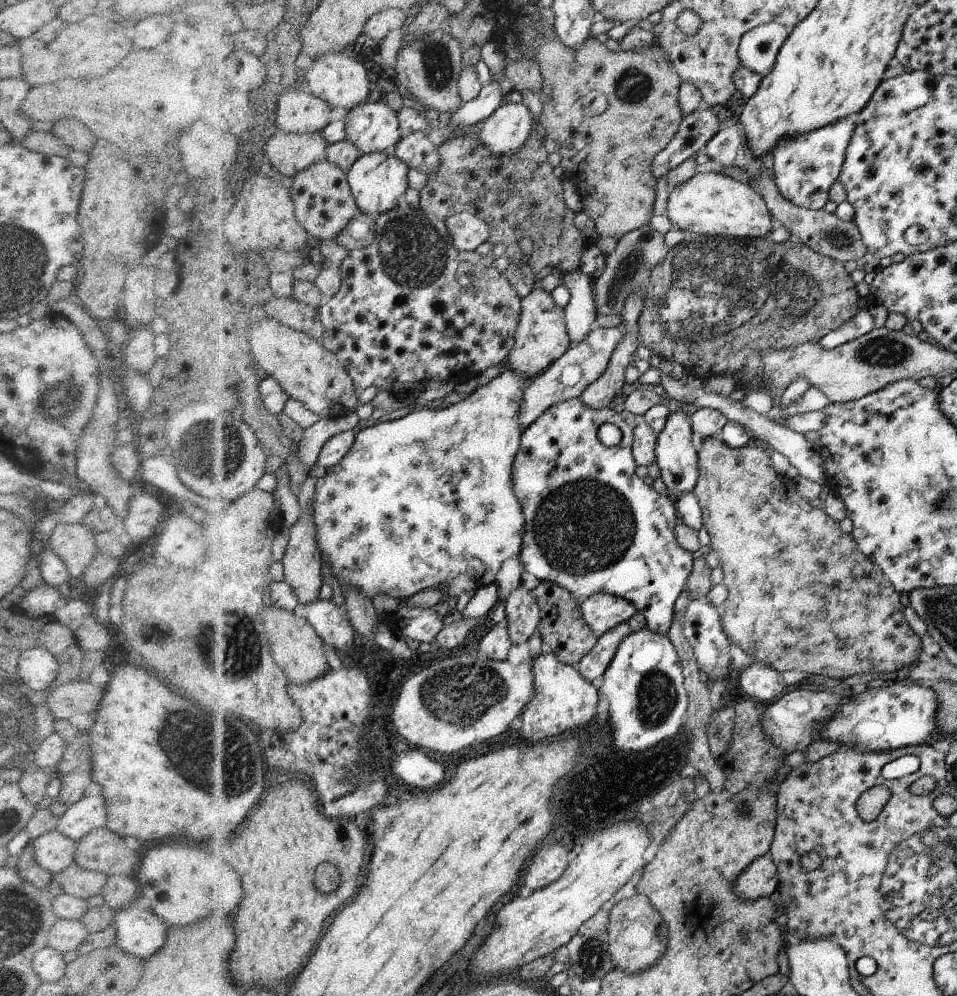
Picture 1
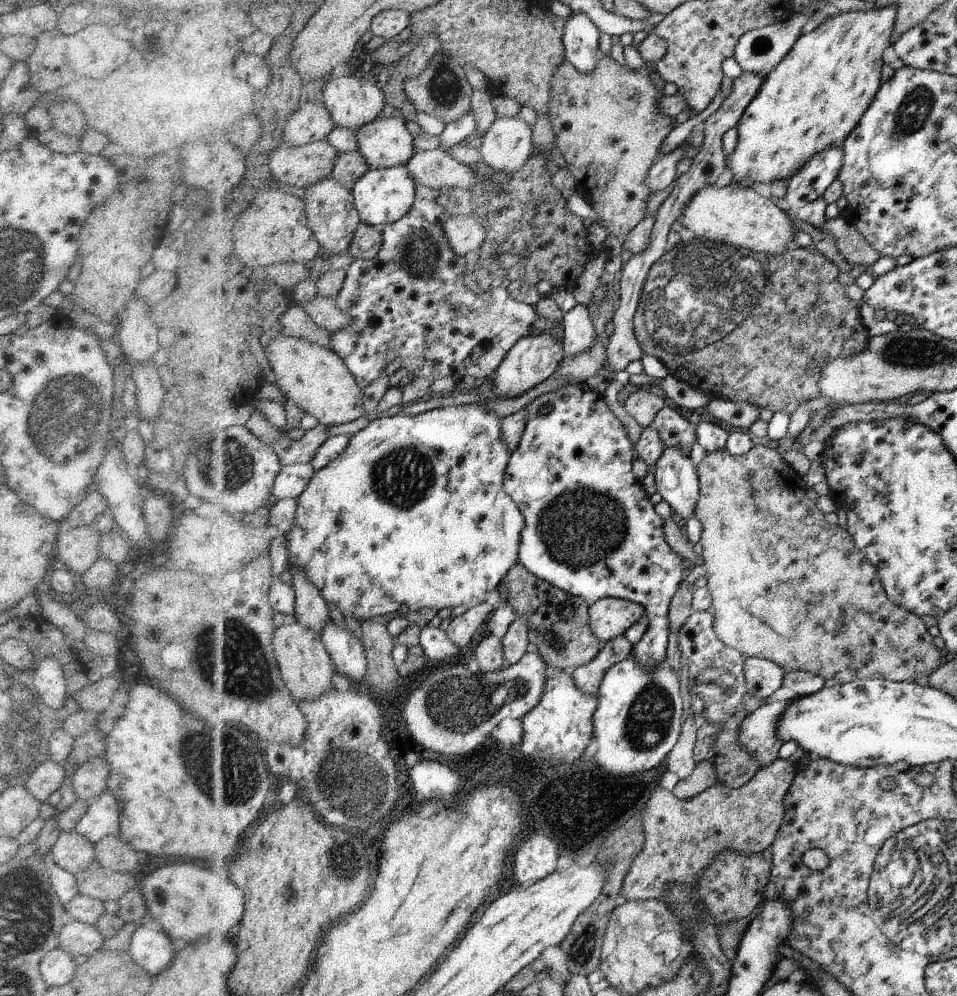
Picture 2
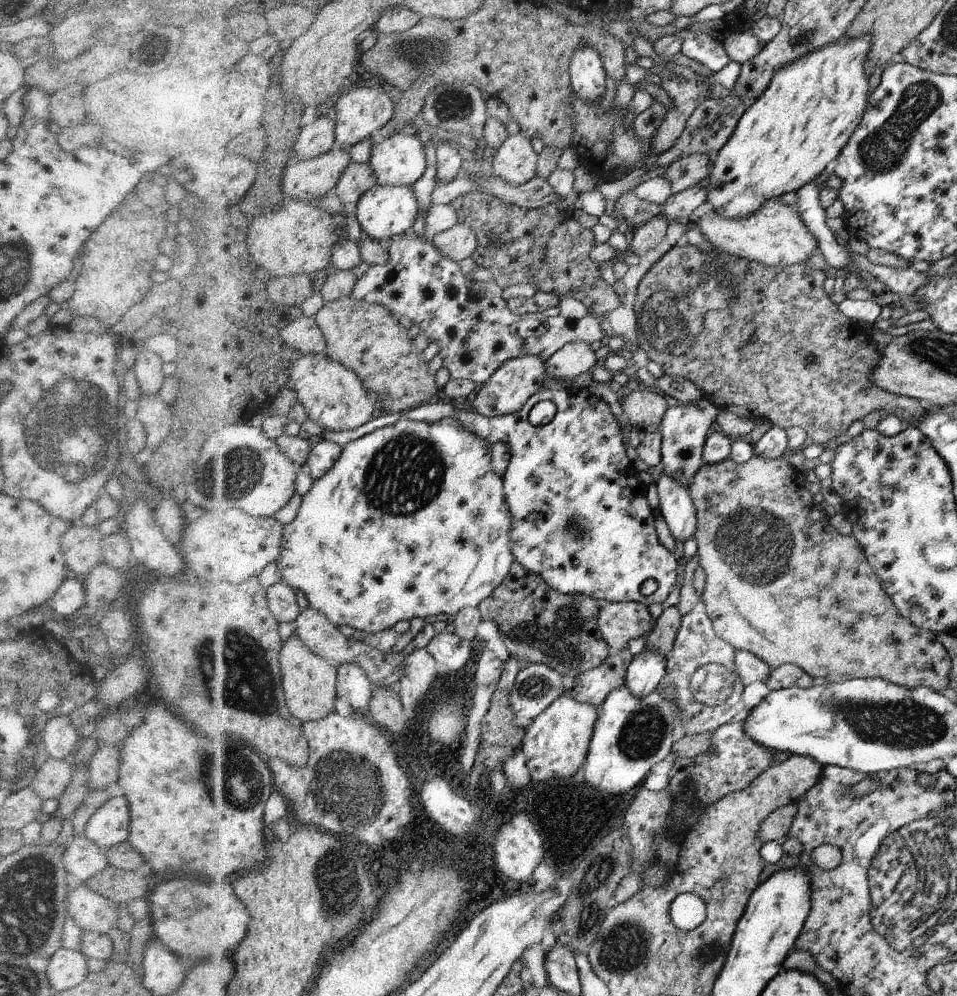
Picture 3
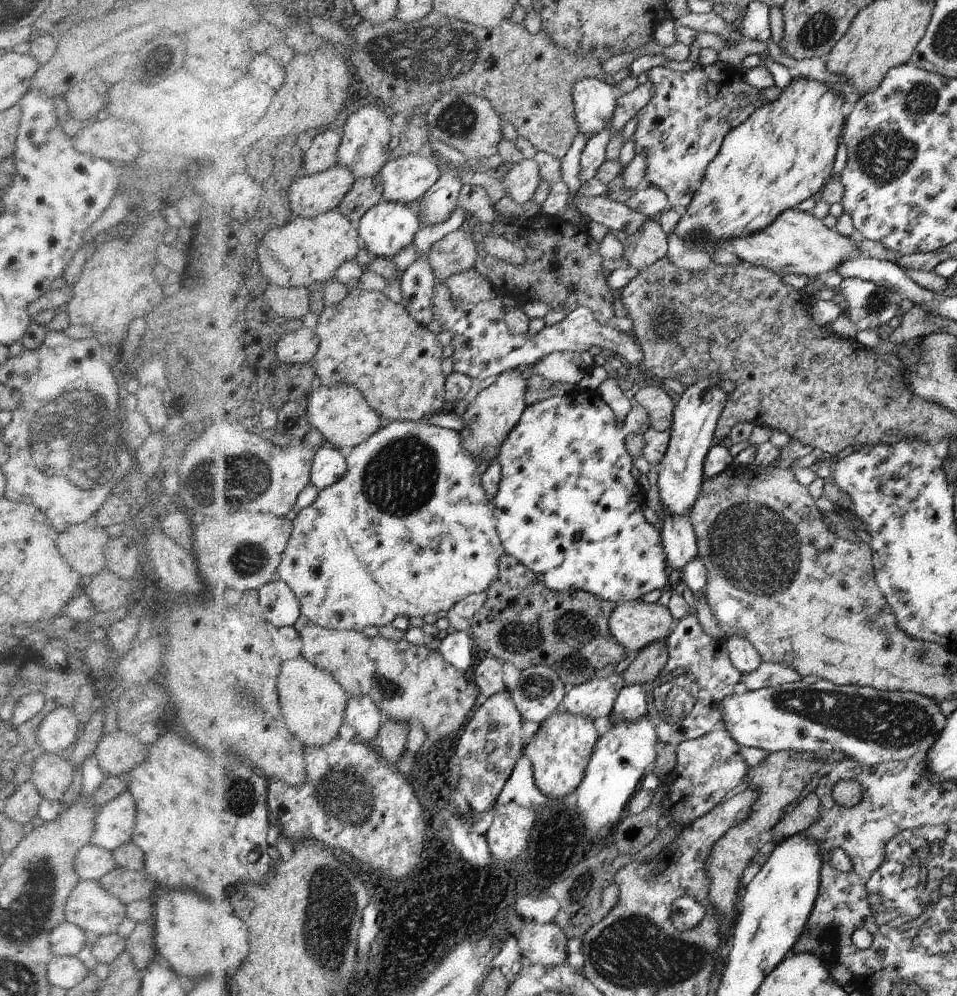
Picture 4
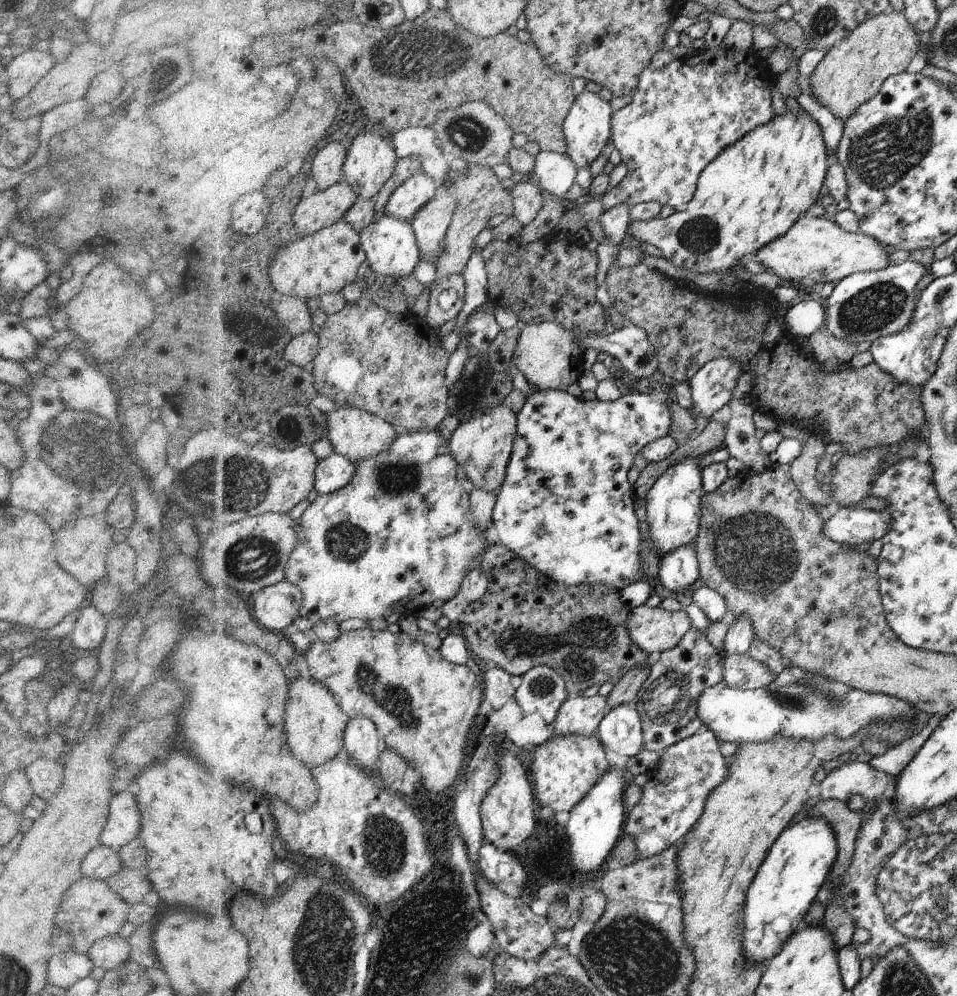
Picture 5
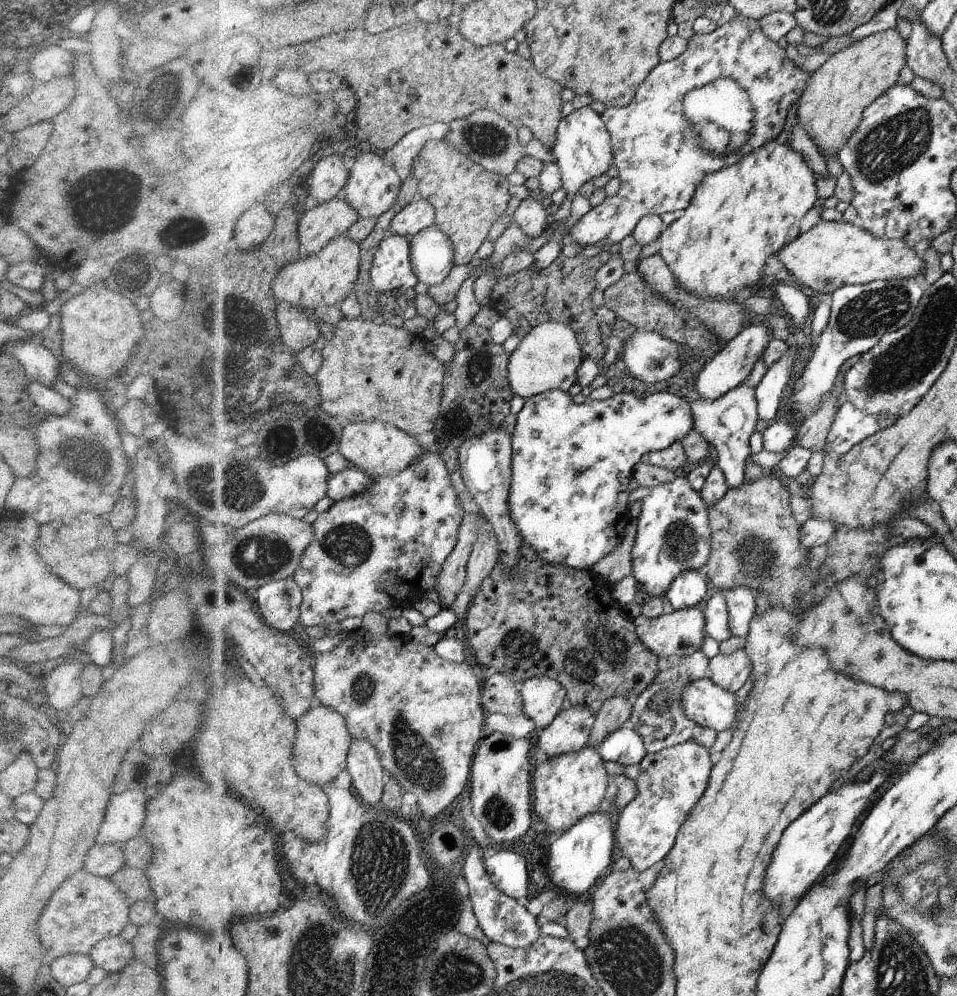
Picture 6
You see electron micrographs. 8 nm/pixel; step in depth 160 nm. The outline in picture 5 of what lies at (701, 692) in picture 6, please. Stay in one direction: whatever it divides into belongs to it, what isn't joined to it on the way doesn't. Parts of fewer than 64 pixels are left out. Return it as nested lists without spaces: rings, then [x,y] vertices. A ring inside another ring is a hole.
[[[811,679],[810,683],[813,684],[810,688],[806,685],[792,683],[788,686],[774,686],[774,688],[764,690],[764,687],[759,689],[729,687],[722,680],[717,685],[711,686],[702,692],[700,700],[697,702],[697,715],[699,719],[702,719],[702,722],[706,723],[707,730],[717,734],[717,737],[723,741],[730,741],[735,744],[769,741],[776,735],[786,735],[796,740],[808,739],[809,741],[815,741],[821,739],[824,735],[834,733],[842,739],[847,739],[860,731],[865,733],[865,730],[869,730],[870,736],[892,742],[893,746],[890,748],[905,740],[904,736],[912,728],[912,724],[914,724],[912,721],[917,716],[914,712],[910,712],[910,708],[912,708],[910,703],[890,695],[867,693],[844,687],[838,687],[834,692],[828,692],[826,690],[828,683],[820,687],[816,687]]]

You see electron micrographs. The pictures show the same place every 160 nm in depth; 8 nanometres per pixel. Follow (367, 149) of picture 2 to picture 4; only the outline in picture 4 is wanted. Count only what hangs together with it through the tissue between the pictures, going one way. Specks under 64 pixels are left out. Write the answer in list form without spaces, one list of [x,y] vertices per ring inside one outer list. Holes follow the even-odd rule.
[[[423,151],[390,161],[380,174],[385,200],[412,206],[424,197],[443,175],[434,159]]]

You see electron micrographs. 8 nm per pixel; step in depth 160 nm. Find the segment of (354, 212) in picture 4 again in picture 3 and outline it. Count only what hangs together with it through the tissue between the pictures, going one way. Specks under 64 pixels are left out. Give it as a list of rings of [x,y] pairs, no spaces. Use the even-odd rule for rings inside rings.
[[[353,162],[337,186],[336,193],[343,203],[356,204],[358,208],[364,195],[378,184],[377,172],[371,164]]]

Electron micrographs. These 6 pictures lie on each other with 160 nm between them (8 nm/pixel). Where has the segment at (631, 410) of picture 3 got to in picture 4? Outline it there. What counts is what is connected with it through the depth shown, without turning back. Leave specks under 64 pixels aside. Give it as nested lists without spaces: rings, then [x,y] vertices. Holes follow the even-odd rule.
[[[662,386],[641,388],[631,400],[631,404],[634,403],[640,403],[646,409],[654,430],[669,430],[675,406],[670,394]]]

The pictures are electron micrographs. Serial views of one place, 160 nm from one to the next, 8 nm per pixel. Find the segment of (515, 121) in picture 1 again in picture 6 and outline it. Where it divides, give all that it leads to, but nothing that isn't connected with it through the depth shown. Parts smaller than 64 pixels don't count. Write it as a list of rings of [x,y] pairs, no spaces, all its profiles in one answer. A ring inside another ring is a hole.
[[[533,195],[520,202],[518,208],[512,216],[512,220],[518,223],[518,226],[525,234],[535,239],[547,230],[545,199],[540,195]]]

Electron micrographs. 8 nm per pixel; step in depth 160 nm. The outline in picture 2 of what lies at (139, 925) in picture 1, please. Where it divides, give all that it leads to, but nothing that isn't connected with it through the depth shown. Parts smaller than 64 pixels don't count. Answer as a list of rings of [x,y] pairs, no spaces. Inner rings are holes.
[[[140,926],[131,938],[128,954],[139,967],[153,978],[168,970],[174,960],[174,948],[164,931],[150,930]]]

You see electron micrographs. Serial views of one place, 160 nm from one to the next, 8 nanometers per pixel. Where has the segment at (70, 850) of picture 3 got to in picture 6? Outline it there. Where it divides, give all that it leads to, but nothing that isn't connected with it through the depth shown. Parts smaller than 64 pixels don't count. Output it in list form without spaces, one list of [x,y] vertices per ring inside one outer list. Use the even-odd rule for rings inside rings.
[[[92,846],[87,852],[86,870],[99,877],[111,878],[125,865],[125,854],[122,846]]]

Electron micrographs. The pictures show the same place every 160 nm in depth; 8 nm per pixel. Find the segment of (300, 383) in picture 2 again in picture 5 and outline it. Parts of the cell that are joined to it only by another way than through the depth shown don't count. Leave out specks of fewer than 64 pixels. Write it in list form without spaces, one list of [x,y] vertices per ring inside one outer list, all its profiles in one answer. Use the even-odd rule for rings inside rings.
[[[354,407],[338,408],[337,411],[327,415],[330,427],[328,436],[336,452],[347,456],[356,464],[389,451],[403,433],[402,429],[385,421],[382,417]]]

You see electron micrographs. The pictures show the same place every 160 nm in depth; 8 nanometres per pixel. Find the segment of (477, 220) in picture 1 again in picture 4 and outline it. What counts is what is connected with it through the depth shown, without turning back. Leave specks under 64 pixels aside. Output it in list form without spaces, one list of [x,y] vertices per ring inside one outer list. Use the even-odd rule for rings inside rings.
[[[462,229],[437,242],[433,246],[433,253],[429,254],[438,284],[474,268],[476,257],[476,244],[470,233],[462,232]]]

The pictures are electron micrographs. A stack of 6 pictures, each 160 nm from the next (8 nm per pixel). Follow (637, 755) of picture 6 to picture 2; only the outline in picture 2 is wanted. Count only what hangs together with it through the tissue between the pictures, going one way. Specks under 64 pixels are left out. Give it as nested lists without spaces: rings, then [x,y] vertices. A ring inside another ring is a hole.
[[[566,385],[546,393],[538,391],[525,406],[523,435],[509,456],[504,481],[505,490],[525,517],[518,562],[534,576],[583,598],[588,605],[610,597],[645,606],[649,627],[631,654],[643,669],[664,663],[669,604],[682,582],[682,560],[666,544],[662,518],[654,512],[646,490],[638,480],[632,480],[632,444],[625,427],[600,398],[600,393],[578,385]],[[548,402],[552,411],[540,414],[540,408]]]

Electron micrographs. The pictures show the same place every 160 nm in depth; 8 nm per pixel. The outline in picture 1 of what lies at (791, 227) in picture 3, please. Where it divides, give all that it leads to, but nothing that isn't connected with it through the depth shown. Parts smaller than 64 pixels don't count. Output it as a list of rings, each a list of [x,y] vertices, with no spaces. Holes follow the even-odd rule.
[[[699,172],[675,186],[668,197],[665,215],[670,219],[672,228],[676,227],[688,237],[703,235],[762,239],[770,237],[770,232],[777,226],[765,198],[758,190],[746,182],[714,172]]]

